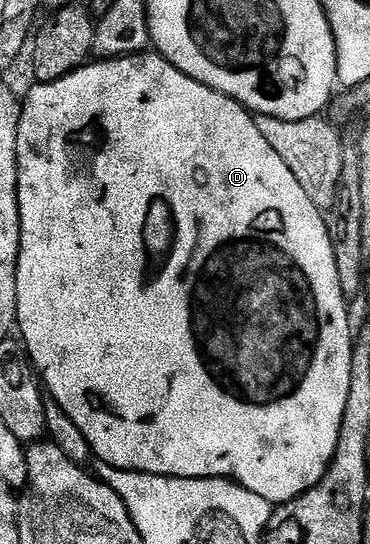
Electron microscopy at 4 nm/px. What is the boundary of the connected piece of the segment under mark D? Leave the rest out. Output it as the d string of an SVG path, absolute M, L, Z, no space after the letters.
M141 53L125 55L123 59L105 59L92 61L77 71L71 71L61 79L55 79L51 85L40 85L20 109L18 121L18 143L16 145L16 169L18 171L18 209L20 210L20 252L16 261L16 322L20 327L19 338L26 352L27 362L38 376L47 398L54 400L62 413L78 427L78 433L86 437L88 450L97 455L100 463L117 467L123 471L137 471L143 475L173 475L179 479L230 479L240 483L250 493L258 493L267 503L279 505L297 499L306 493L328 471L338 445L338 437L342 429L342 417L346 413L346 397L350 397L350 373L352 372L352 344L354 330L348 324L349 304L345 302L342 285L339 284L338 268L335 264L329 226L325 216L306 197L302 185L290 173L286 161L274 153L272 146L258 133L253 116L248 108L235 103L230 97L202 85L182 73L170 61L166 61L159 53Z

